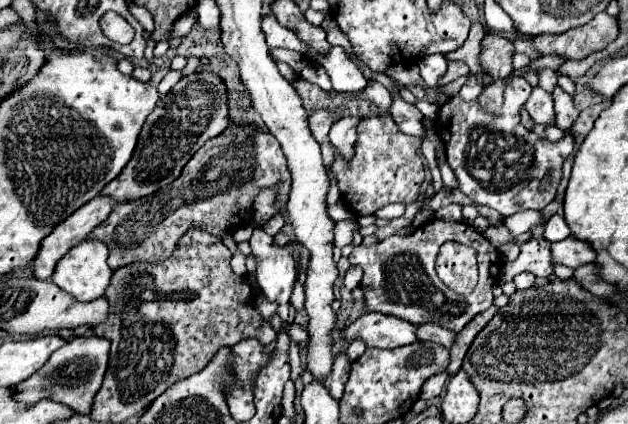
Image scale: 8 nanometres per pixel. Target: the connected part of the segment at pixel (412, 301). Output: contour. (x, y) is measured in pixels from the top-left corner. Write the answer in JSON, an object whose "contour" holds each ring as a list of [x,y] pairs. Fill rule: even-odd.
{"contour":[[[430,220],[424,226],[420,226],[416,232],[408,236],[390,236],[388,248],[398,248],[390,256],[388,262],[376,266],[376,272],[364,272],[362,278],[362,292],[366,300],[368,312],[382,312],[382,314],[394,314],[398,318],[404,318],[414,324],[442,324],[448,330],[460,332],[478,312],[484,312],[486,308],[492,306],[494,296],[492,296],[492,286],[496,282],[496,276],[500,276],[502,262],[496,252],[496,248],[480,234],[472,224],[466,222],[446,222],[446,220]],[[448,242],[468,242],[468,246],[476,248],[478,252],[478,262],[480,262],[480,280],[474,288],[472,294],[468,296],[458,296],[448,286],[438,280],[438,274],[434,270],[434,260],[436,260],[436,250]]]}

